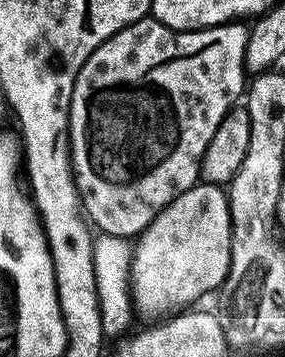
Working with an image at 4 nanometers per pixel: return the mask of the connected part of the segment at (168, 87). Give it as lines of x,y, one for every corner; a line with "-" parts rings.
146,18
128,24
111,38
107,38
87,58
87,62
79,70
77,81
73,87
73,97
69,107
69,158
73,166
73,174
77,185
77,193
81,195
81,207
88,223
98,233
106,236
133,238
144,232
145,227
152,222
176,196
198,183
201,174
201,159
215,134
219,130
219,122
242,99
247,88
247,73
245,70
245,47
249,37
249,28
241,22
218,24
215,28
199,28
196,32
175,32
172,28
159,21

